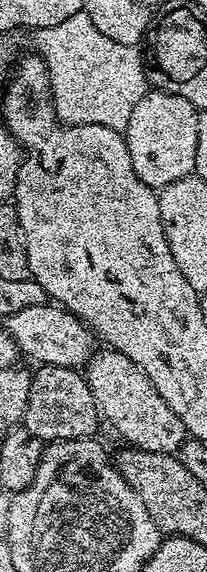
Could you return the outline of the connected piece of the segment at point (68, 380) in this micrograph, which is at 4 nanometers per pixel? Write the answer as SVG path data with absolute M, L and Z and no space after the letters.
M39 364L33 369L28 390L28 406L24 426L44 442L84 440L95 435L100 413L88 390L85 375L77 368Z

